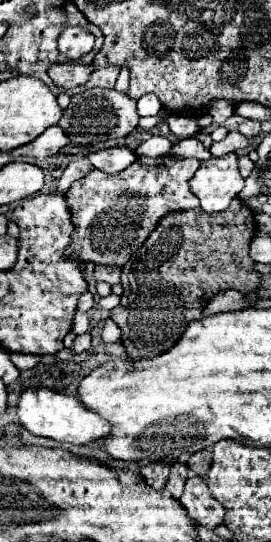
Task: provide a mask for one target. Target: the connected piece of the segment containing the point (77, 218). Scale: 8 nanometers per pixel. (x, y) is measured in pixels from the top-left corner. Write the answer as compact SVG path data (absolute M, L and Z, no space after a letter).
M169 155L139 157L117 175L105 175L93 169L89 175L75 181L65 193L71 223L75 227L71 243L65 249L65 259L123 267L167 213L187 211L199 205L189 189L189 179L199 163L197 159L175 159Z

